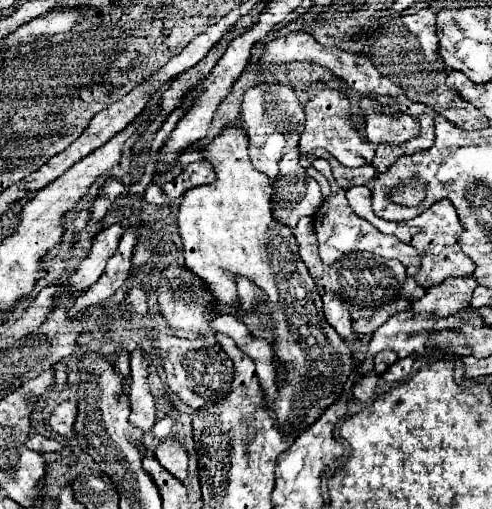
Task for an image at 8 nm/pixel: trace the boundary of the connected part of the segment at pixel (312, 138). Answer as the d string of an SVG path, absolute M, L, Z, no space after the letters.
M320 88L314 92L310 102L306 102L304 110L306 110L306 122L304 122L304 132L300 134L302 156L308 156L316 148L324 148L344 166L364 166L372 162L376 146L372 146L366 138L362 138L360 130L354 126L354 120L350 118L350 100L344 96L344 92L334 88Z

